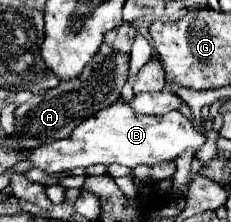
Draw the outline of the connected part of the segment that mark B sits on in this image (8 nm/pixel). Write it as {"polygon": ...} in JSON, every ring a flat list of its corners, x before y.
{"polygon":[[114,103,96,115,82,121,68,139,54,141,50,145,42,145,30,153,30,161,34,167,40,167,48,173,60,173,70,171,76,167,88,167,88,165,110,165,118,163,124,167,138,167,138,165,160,165,168,161,176,161,178,155,184,153,184,149,202,149,206,143,206,137,198,133,192,127,192,121,184,117,180,111,170,111,166,115,138,115,134,113,128,103]]}

